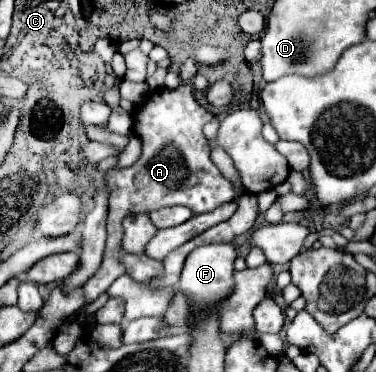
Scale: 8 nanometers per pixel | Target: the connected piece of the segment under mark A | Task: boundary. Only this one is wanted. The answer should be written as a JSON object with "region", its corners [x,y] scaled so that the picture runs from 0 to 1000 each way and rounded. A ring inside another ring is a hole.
{"region":[[[479,226],[473,237],[431,237],[410,242],[362,280],[356,290],[356,339],[351,355],[367,366],[378,387],[372,425],[330,457],[293,457],[282,468],[287,500],[287,651],[282,651],[282,688],[266,726],[223,763],[223,823],[176,855],[160,876],[154,898],[144,903],[138,925],[165,957],[181,952],[197,925],[229,892],[229,823],[245,817],[271,785],[293,774],[293,763],[330,737],[324,683],[319,683],[319,645],[324,645],[324,586],[335,575],[367,570],[410,570],[436,554],[495,554],[516,575],[559,570],[585,548],[622,538],[617,495],[585,468],[585,457],[559,430],[559,392],[537,355],[543,333],[564,323],[564,306],[548,301],[511,258],[505,226]],[[484,414],[484,446],[479,446]]]}

